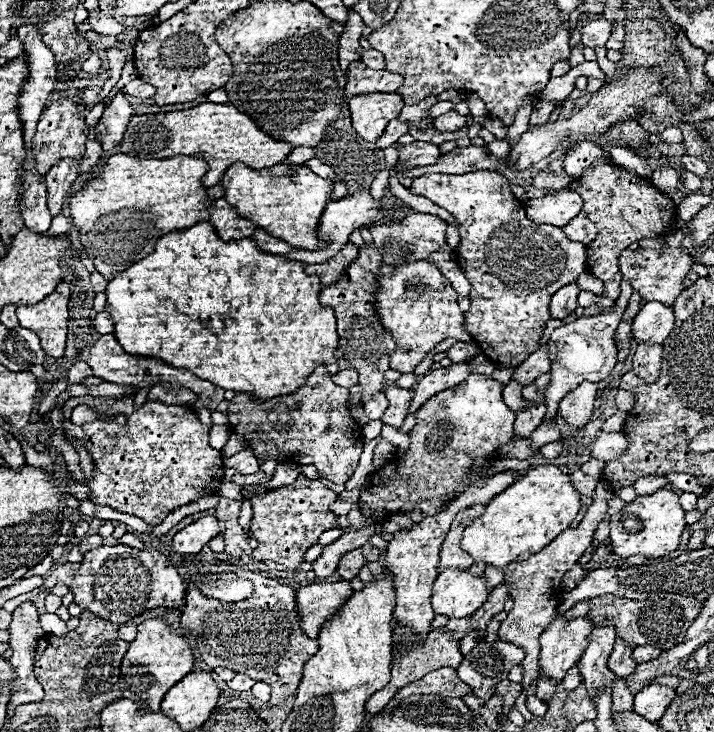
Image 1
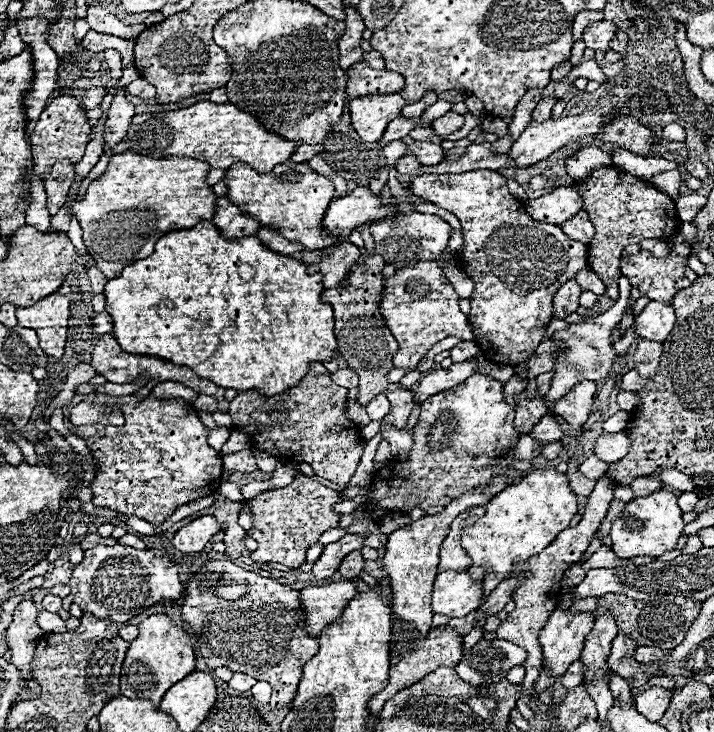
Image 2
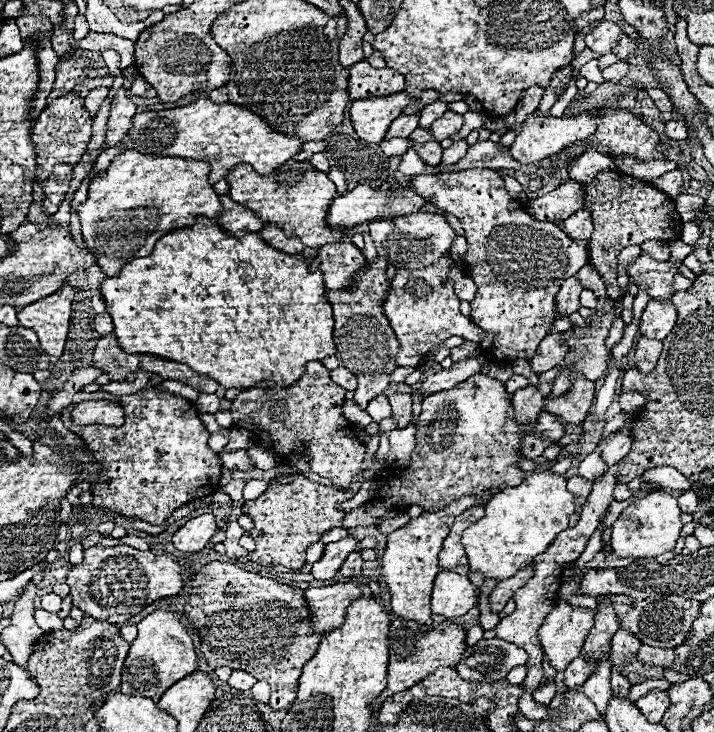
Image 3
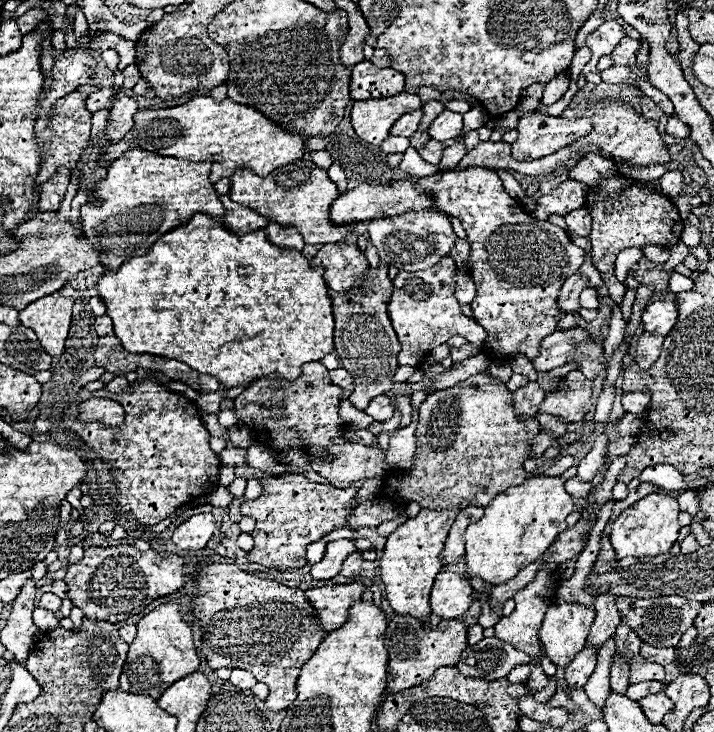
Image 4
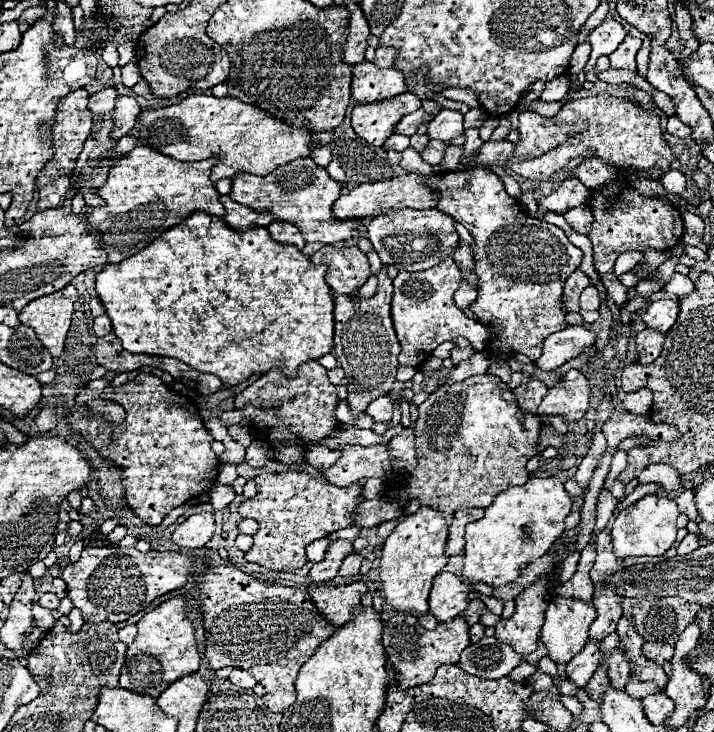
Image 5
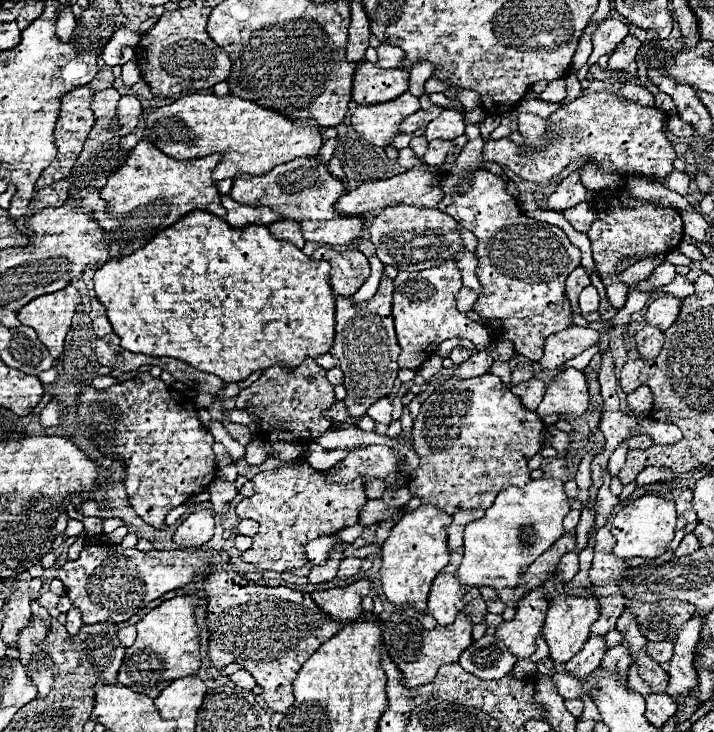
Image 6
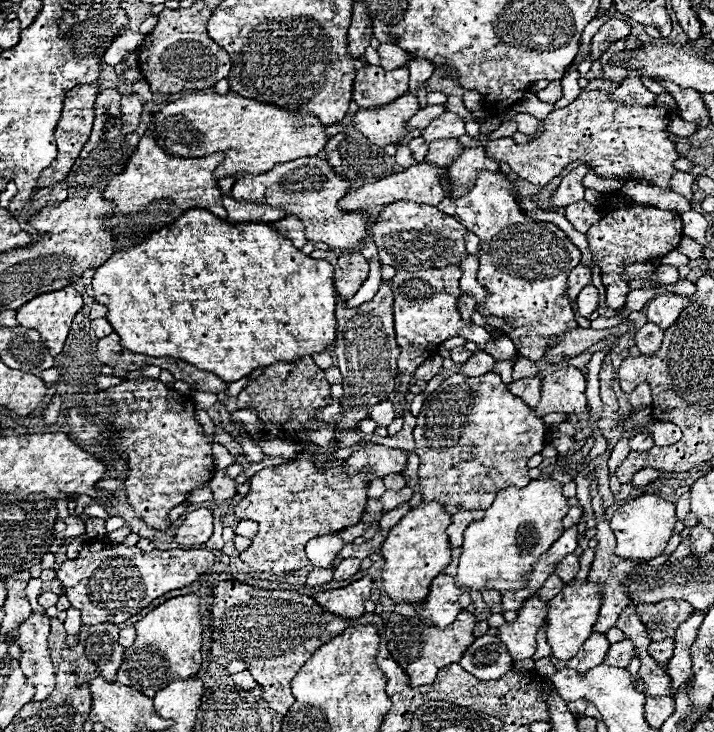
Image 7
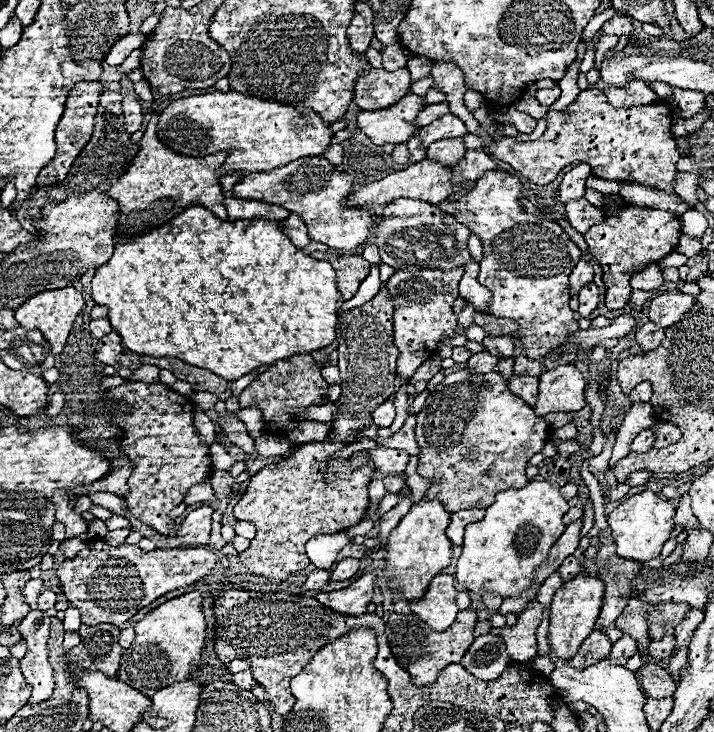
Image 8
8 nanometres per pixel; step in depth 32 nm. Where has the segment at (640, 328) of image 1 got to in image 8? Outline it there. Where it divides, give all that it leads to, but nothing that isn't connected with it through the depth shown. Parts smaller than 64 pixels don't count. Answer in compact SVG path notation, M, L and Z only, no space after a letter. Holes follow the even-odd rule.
M664 292L650 300L648 318L650 322L656 322L662 328L672 326L682 318L682 314L694 304L694 296L680 294L680 292Z

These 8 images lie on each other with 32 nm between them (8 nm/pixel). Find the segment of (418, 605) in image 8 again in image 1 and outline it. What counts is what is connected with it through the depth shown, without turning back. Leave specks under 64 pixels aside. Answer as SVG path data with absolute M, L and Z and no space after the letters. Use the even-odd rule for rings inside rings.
M446 568L432 586L432 608L448 618L466 618L482 608L488 596L484 574L474 576L468 568Z

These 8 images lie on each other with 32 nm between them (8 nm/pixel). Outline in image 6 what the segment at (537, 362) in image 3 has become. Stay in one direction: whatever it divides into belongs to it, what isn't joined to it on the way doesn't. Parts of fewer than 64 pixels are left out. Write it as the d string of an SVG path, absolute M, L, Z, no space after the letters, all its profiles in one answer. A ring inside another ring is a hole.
M570 326L562 332L556 332L546 338L544 344L544 354L538 360L538 364L544 370L554 370L562 366L566 360L582 354L586 348L594 346L600 338L600 332L582 328L582 326Z

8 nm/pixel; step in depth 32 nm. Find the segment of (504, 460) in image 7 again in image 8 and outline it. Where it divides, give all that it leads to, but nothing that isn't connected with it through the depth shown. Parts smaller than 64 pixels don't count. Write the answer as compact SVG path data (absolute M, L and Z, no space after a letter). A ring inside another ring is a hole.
M466 370L446 376L444 382L436 386L436 390L426 398L424 408L416 414L416 422L414 434L420 448L418 474L434 480L428 486L424 500L440 500L450 514L470 506L486 508L494 502L498 490L526 486L526 482L530 482L526 476L526 462L544 448L550 430L544 418L534 414L534 408L510 392L508 382L504 382L498 372L468 374Z

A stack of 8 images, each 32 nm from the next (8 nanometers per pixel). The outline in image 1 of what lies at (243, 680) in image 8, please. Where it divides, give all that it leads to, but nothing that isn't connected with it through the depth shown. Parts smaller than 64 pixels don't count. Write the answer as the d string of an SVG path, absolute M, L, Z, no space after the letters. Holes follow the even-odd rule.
M236 674L228 682L228 688L230 690L236 690L236 692L248 692L248 690L252 690L252 686L254 686L254 680L248 678L248 676L242 676L242 674Z

